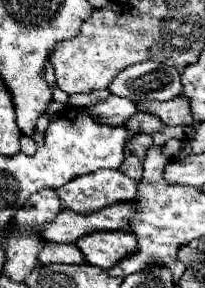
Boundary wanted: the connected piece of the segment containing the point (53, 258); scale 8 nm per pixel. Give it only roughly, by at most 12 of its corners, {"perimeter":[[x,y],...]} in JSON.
{"perimeter":[[45,243],[41,265],[87,263],[73,243]]}

